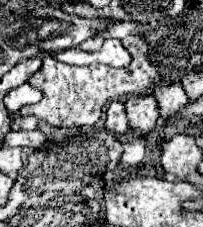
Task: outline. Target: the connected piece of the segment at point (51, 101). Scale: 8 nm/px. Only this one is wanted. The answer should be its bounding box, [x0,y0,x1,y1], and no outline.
[20,36,160,128]

